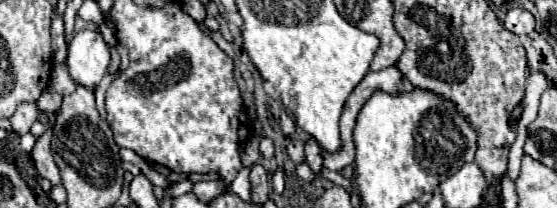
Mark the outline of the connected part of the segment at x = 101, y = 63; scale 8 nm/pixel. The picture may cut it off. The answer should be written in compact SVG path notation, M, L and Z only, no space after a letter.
M80 30L68 46L66 64L76 84L96 90L110 64L110 52L104 38L96 30Z

